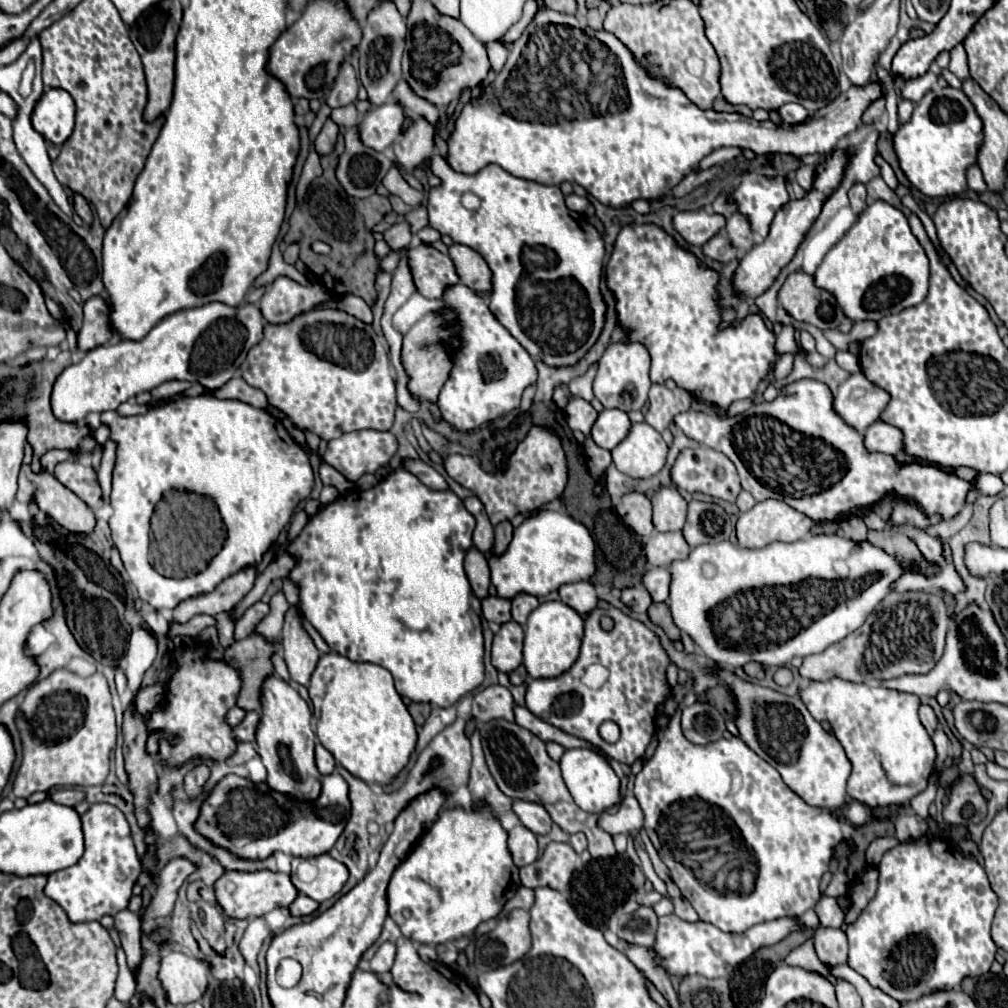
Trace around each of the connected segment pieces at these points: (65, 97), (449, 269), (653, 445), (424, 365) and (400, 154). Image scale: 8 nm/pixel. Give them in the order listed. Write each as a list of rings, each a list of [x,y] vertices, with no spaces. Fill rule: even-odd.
[[[59,88],[45,90],[31,114],[33,128],[55,146],[61,146],[73,132],[75,104],[73,98]]]
[[[427,242],[411,246],[407,250],[407,258],[417,292],[425,298],[441,298],[447,286],[459,282],[451,258]]]
[[[647,422],[631,424],[627,436],[611,450],[613,464],[631,478],[649,478],[657,474],[667,456],[667,444]]]
[[[443,310],[443,312],[437,312],[437,314],[429,312],[415,326],[411,326],[411,330],[403,336],[401,362],[403,362],[403,368],[409,376],[407,390],[419,402],[435,404],[441,386],[449,378],[451,364],[453,364],[453,360],[449,356],[449,350],[459,346],[459,340],[455,336],[453,326],[445,326],[445,322],[449,322],[449,320],[455,320],[455,314],[451,310]]]
[[[417,116],[393,148],[401,166],[417,168],[433,156],[433,146],[433,126],[423,116]]]

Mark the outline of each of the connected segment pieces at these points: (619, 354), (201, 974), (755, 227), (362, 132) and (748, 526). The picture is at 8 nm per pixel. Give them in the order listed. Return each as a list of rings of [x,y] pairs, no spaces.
[[[615,342],[611,344],[599,360],[597,376],[593,382],[593,394],[605,408],[619,408],[623,412],[641,410],[647,400],[647,392],[651,386],[649,380],[649,352],[639,342]]]
[[[167,952],[161,958],[157,978],[169,1002],[181,1006],[203,996],[209,982],[209,966],[183,952]]]
[[[745,172],[741,174],[737,188],[729,194],[729,202],[735,202],[737,212],[743,214],[747,222],[751,222],[751,232],[765,238],[775,212],[789,202],[787,178],[767,178],[761,174]]]
[[[397,102],[371,108],[359,122],[359,140],[373,150],[383,152],[391,146],[401,132],[405,114]]]
[[[763,500],[763,502],[757,502],[749,512],[743,512],[739,514],[737,518],[737,540],[739,540],[739,546],[743,548],[763,548],[775,540],[779,542],[797,542],[801,538],[805,538],[809,534],[813,526],[813,520],[801,512],[797,512],[795,508],[787,506],[785,502],[779,502],[779,500]]]

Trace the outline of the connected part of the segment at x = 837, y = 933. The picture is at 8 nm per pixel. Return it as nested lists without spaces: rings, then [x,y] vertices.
[[[821,926],[813,936],[813,946],[821,962],[837,966],[847,962],[847,934],[841,928]]]

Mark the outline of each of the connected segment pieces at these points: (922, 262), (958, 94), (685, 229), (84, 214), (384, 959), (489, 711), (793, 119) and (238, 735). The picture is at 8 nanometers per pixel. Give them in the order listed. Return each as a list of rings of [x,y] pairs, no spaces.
[[[879,200],[867,206],[859,222],[827,252],[827,256],[823,258],[823,262],[813,274],[813,282],[815,286],[833,294],[835,304],[843,310],[843,314],[847,314],[847,318],[851,318],[851,322],[857,322],[857,320],[877,322],[883,316],[897,314],[905,308],[911,308],[923,302],[923,298],[927,296],[927,286],[929,286],[929,260],[923,248],[919,246],[917,238],[913,236],[903,212]]]
[[[933,88],[917,104],[911,120],[893,134],[893,150],[907,180],[925,196],[955,196],[967,188],[965,172],[981,146],[983,122],[971,100],[957,88]]]
[[[677,212],[673,216],[673,228],[685,238],[687,244],[703,246],[711,236],[725,228],[725,218],[721,214],[697,212]]]
[[[73,192],[73,208],[75,208],[75,212],[81,216],[81,220],[85,224],[91,224],[91,206],[89,206],[89,202],[81,194]]]
[[[385,942],[385,944],[379,946],[377,954],[373,956],[373,960],[371,960],[371,968],[369,968],[369,970],[375,972],[375,974],[383,974],[383,972],[391,970],[393,960],[395,960],[395,944]]]
[[[495,684],[495,686],[487,686],[485,690],[477,692],[473,696],[473,708],[471,708],[471,716],[475,718],[475,722],[489,722],[495,718],[503,718],[503,720],[513,720],[513,696],[507,688]]]
[[[793,102],[783,104],[777,112],[779,112],[779,116],[783,118],[783,122],[791,122],[791,124],[803,122],[803,118],[807,118],[807,114],[809,114],[801,104],[793,104]]]
[[[245,712],[245,718],[239,726],[233,726],[233,738],[237,742],[253,742],[255,740],[255,728],[259,722],[257,712]]]

